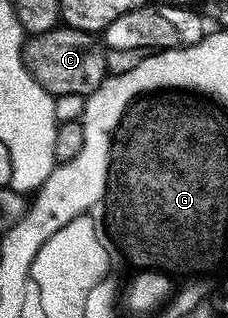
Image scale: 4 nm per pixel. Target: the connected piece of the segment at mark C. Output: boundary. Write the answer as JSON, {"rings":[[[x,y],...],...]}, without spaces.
{"rings":[[[66,26],[31,36],[23,45],[23,65],[31,77],[54,97],[61,94],[90,96],[109,75],[105,66],[106,57],[104,45],[92,33]]]}

